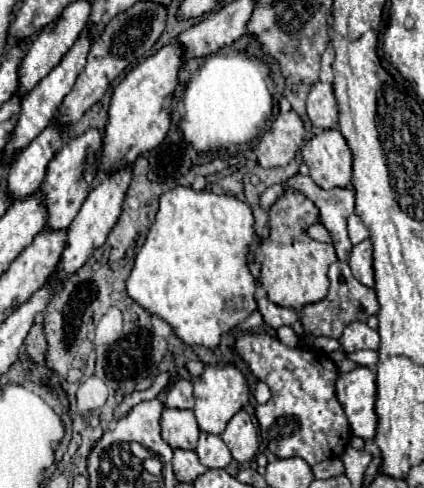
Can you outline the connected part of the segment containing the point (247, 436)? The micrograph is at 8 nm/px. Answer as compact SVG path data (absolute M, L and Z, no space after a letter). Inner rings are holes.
M240 410L238 414L232 416L226 430L222 432L222 440L230 448L232 458L238 460L240 464L254 458L258 450L258 432L246 410Z

